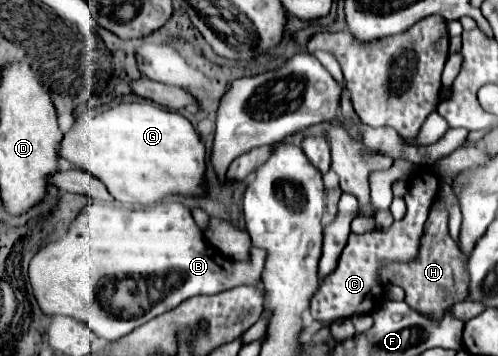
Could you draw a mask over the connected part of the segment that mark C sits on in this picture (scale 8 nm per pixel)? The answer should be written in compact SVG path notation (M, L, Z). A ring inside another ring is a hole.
M418 171L412 177L412 187L404 197L408 211L402 221L394 221L388 231L372 231L364 235L350 233L336 269L322 279L322 285L314 295L314 301L310 307L312 317L318 321L336 321L336 319L348 319L352 315L374 311L384 301L384 287L378 281L380 263L410 261L418 253L424 223L436 195L438 195L438 179L428 171Z

